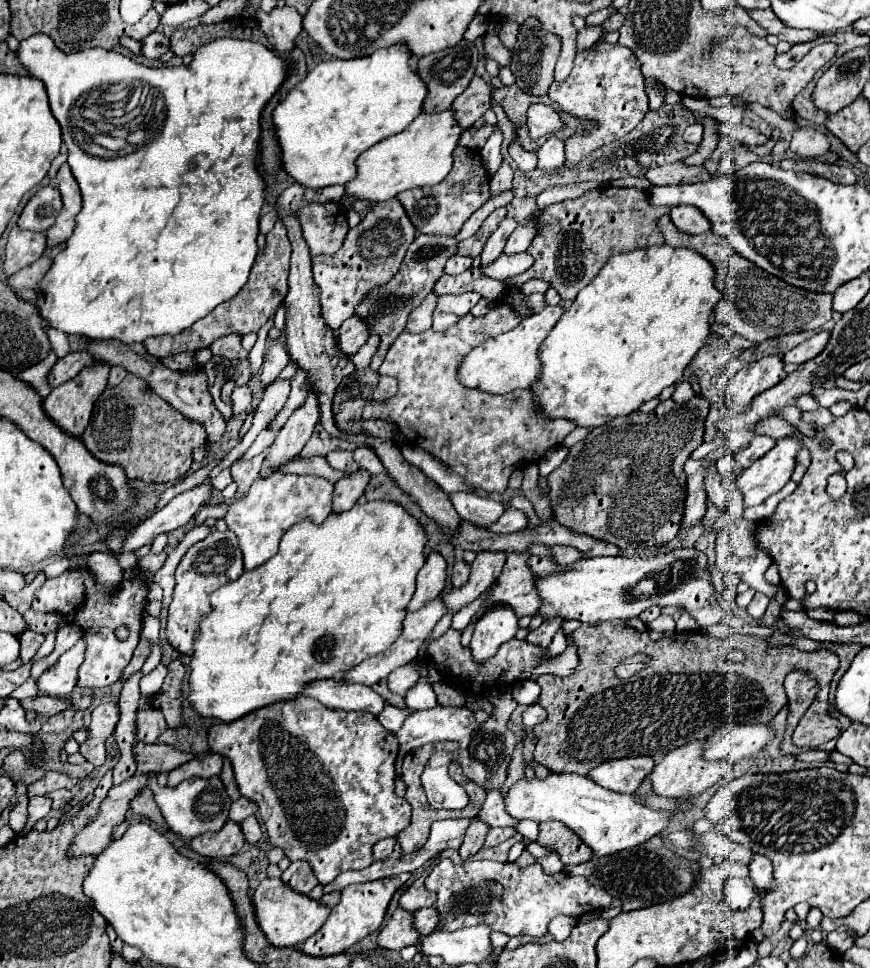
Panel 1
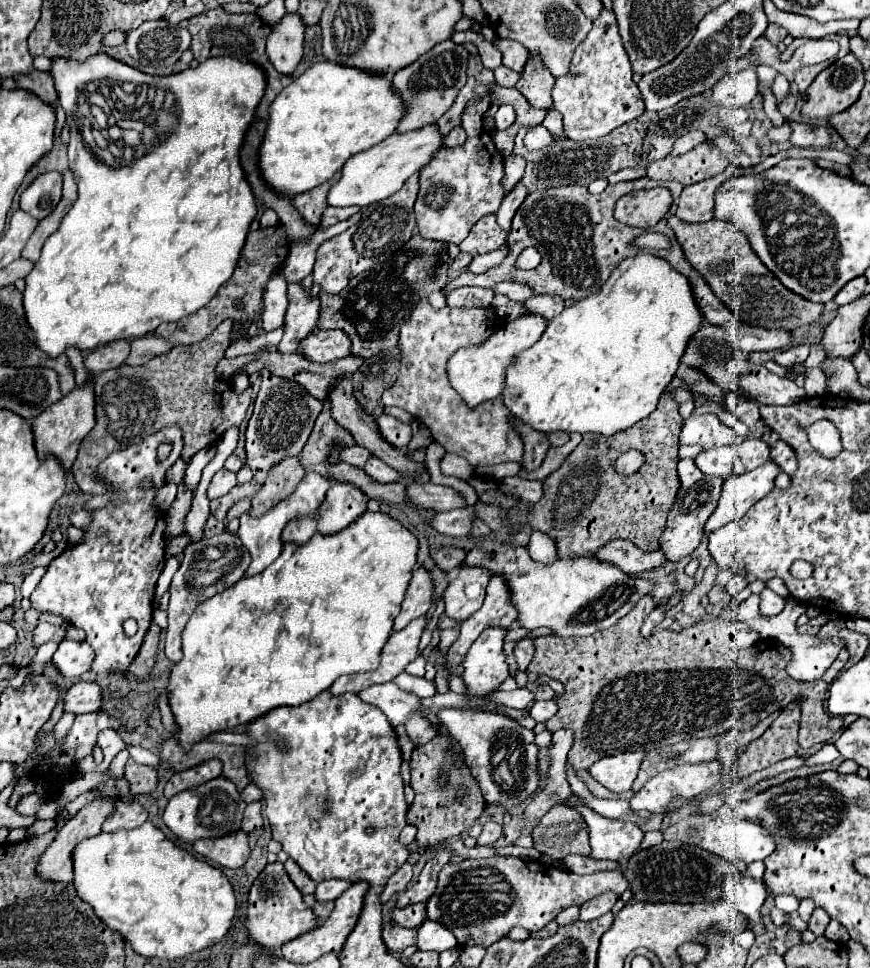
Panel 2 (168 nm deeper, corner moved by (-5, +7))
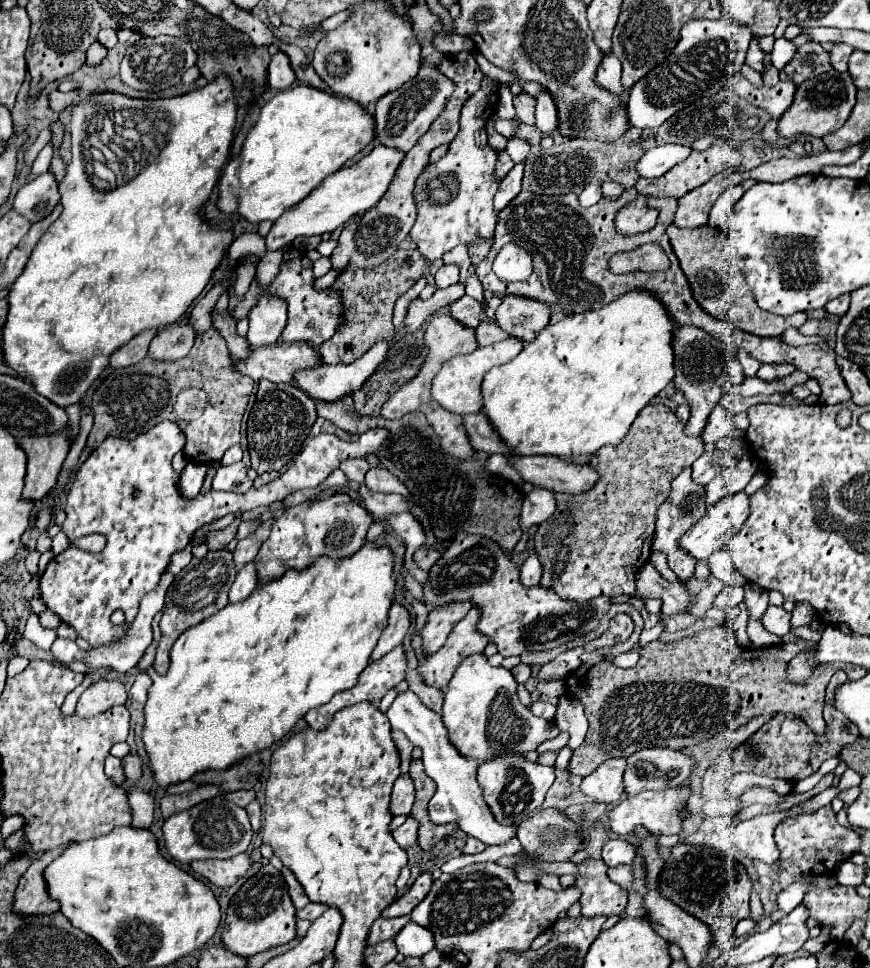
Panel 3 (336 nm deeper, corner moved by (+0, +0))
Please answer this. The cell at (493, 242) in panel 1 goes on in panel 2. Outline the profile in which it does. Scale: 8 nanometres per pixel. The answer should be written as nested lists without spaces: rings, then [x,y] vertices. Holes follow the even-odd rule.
[[[517,183],[517,187],[509,195],[503,197],[503,203],[497,211],[497,223],[505,233],[511,231],[511,221],[513,221],[517,209],[521,207],[521,203],[525,201],[525,197],[527,197],[527,191],[525,191],[525,187],[521,187],[521,183]]]

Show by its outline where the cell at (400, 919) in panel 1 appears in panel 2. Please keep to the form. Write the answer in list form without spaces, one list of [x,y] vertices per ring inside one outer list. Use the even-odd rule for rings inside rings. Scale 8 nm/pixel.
[[[391,921],[383,927],[383,943],[389,951],[403,951],[405,947],[417,943],[417,929],[405,929]]]

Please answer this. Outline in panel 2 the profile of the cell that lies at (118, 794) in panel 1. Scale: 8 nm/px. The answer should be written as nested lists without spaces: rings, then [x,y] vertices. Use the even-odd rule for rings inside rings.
[[[109,797],[109,799],[95,799],[91,801],[87,807],[83,807],[75,817],[71,817],[57,833],[55,841],[47,847],[47,851],[41,855],[39,859],[39,867],[37,873],[43,879],[53,879],[53,881],[71,881],[73,879],[73,851],[77,847],[77,843],[81,843],[87,837],[93,837],[97,833],[101,833],[101,825],[107,817],[111,817],[115,813],[115,799],[117,797]]]

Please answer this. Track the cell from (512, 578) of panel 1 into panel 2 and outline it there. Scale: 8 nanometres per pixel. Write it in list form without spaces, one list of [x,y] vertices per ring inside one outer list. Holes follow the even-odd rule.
[[[497,573],[491,577],[487,585],[485,603],[477,613],[463,621],[459,629],[459,639],[451,645],[447,653],[447,665],[461,665],[471,643],[481,635],[487,627],[509,627],[517,619],[519,611],[511,601],[511,589],[505,575]]]

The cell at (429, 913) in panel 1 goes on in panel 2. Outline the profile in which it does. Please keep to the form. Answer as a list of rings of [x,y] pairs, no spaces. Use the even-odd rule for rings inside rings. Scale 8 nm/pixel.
[[[417,903],[417,905],[409,905],[405,909],[395,909],[393,911],[393,921],[399,923],[401,927],[421,927],[421,923],[425,921],[427,911],[425,911],[425,903]]]

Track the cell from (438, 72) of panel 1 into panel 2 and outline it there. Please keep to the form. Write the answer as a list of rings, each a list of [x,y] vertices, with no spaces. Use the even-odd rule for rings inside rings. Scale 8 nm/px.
[[[445,41],[445,43],[437,43],[437,47],[433,47],[425,55],[421,55],[421,59],[411,63],[409,67],[399,69],[391,77],[391,81],[393,81],[393,87],[401,93],[409,111],[407,111],[405,119],[401,119],[397,131],[405,133],[405,131],[435,123],[453,105],[459,89],[465,85],[467,63],[469,63],[469,51],[465,49],[465,45]]]

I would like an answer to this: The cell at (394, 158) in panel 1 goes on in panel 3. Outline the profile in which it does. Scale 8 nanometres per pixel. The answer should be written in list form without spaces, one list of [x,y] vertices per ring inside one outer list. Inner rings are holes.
[[[378,144],[368,156],[364,156],[356,164],[346,166],[334,172],[332,176],[324,178],[324,182],[316,190],[312,190],[312,194],[302,198],[296,206],[288,208],[272,224],[266,236],[266,248],[278,250],[284,244],[290,244],[298,236],[322,236],[326,232],[334,232],[336,228],[344,226],[354,214],[370,210],[388,190],[392,174],[396,172],[396,166],[400,166],[402,158],[404,158],[404,152]]]

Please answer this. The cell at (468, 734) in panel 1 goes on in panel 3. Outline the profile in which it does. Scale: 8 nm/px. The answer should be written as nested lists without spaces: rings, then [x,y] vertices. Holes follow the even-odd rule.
[[[502,754],[500,758],[494,758],[492,762],[480,764],[478,768],[478,784],[484,790],[484,800],[488,808],[492,810],[494,818],[500,824],[514,824],[518,826],[522,820],[526,820],[536,808],[542,806],[544,794],[554,782],[554,768],[532,764],[526,758],[520,758],[520,754]]]

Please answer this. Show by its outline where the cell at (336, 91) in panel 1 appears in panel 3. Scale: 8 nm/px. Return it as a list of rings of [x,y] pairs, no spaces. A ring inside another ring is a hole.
[[[304,84],[292,86],[288,90],[276,92],[272,100],[262,106],[260,118],[256,126],[248,132],[242,152],[240,166],[236,166],[236,158],[232,158],[218,182],[218,210],[224,214],[238,214],[248,222],[260,224],[264,220],[274,222],[284,214],[286,208],[306,198],[326,176],[340,170],[350,158],[354,158],[374,136],[374,118],[360,108],[360,104],[344,98],[328,96],[320,90],[312,90]]]

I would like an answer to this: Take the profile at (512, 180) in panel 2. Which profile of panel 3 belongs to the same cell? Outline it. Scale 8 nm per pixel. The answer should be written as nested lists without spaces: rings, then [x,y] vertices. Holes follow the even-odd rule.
[[[520,136],[508,138],[506,152],[508,152],[508,156],[514,160],[514,164],[516,164],[516,162],[524,162],[526,156],[528,156],[528,150],[530,150],[530,142],[528,142],[528,140],[524,140],[524,138],[520,138]]]

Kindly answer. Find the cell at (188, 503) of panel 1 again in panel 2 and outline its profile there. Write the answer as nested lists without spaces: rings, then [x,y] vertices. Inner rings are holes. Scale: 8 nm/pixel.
[[[219,469],[219,471],[213,475],[211,483],[209,483],[207,497],[209,497],[209,499],[223,497],[223,495],[227,495],[235,485],[237,485],[235,473],[231,473],[231,471],[227,471],[227,469]]]

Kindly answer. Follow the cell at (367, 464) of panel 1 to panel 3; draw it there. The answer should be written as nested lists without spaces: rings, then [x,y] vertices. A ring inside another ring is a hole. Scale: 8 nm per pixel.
[[[370,468],[368,474],[366,474],[364,484],[366,484],[368,488],[372,488],[374,492],[408,496],[408,490],[404,490],[404,486],[402,486],[400,482],[396,482],[396,476],[388,474],[388,470],[384,470],[384,468]]]

